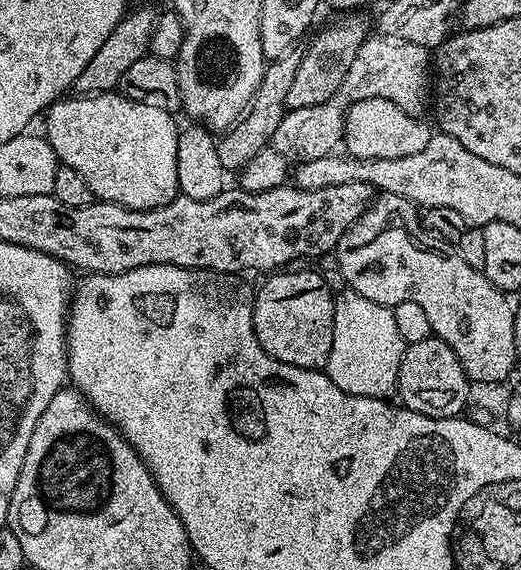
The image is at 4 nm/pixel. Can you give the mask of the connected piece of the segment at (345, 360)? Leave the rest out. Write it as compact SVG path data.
M350 291L336 296L333 351L329 351L325 372L330 381L341 387L341 391L358 397L390 398L399 384L404 348L405 342L397 332L397 319L392 306L373 303L373 299L365 299L365 295Z

